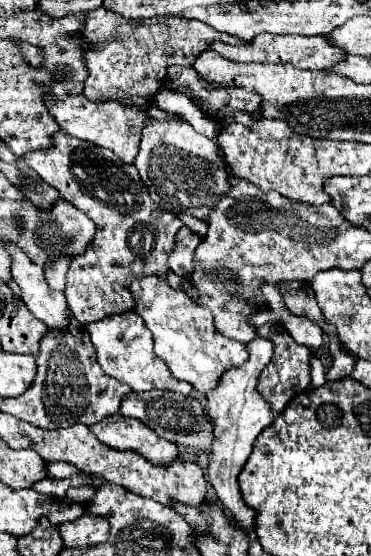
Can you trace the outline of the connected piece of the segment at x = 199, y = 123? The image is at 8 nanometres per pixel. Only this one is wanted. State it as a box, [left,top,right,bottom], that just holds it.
[155,88,219,138]

